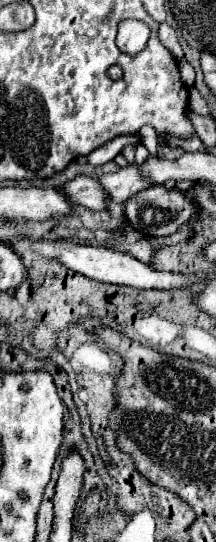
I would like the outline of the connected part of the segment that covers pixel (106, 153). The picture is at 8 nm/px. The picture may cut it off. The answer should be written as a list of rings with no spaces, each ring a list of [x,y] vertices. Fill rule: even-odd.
[[[116,136],[114,140],[110,140],[110,142],[102,144],[100,148],[92,150],[92,152],[88,154],[88,162],[90,162],[92,166],[96,166],[96,164],[106,164],[106,162],[114,160],[114,158],[122,152],[122,148],[124,148],[128,142],[138,144],[140,140],[138,140],[136,136]]]

